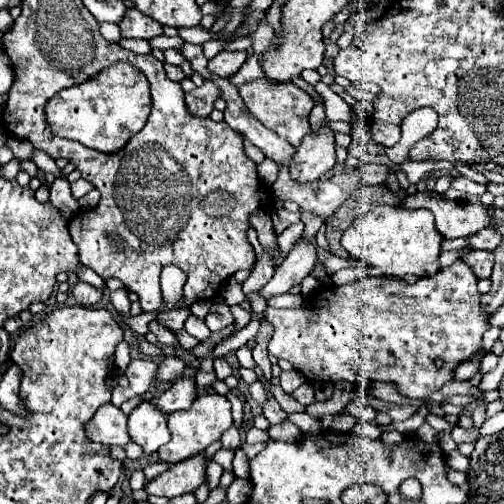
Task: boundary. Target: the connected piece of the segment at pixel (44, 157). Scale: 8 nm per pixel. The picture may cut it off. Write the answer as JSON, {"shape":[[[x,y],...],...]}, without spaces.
{"shape":[[[34,150],[32,161],[45,173],[52,173],[56,178],[66,178],[66,176],[62,174],[61,170],[57,167],[55,161],[43,151]]]}

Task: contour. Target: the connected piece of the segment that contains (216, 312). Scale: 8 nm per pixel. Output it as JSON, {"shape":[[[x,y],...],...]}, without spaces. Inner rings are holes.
{"shape":[[[213,303],[205,318],[205,323],[211,332],[217,332],[234,323],[234,317],[228,305]]]}

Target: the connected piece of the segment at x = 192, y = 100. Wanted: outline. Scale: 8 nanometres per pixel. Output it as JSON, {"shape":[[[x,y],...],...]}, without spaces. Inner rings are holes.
{"shape":[[[206,79],[202,87],[192,89],[190,93],[186,93],[186,105],[192,111],[192,115],[196,117],[208,117],[210,111],[214,109],[214,101],[220,99],[220,91],[214,79]]]}

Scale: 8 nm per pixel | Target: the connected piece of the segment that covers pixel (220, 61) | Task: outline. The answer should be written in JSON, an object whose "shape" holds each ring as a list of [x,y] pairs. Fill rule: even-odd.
{"shape":[[[220,51],[216,57],[212,57],[208,61],[208,71],[212,75],[218,75],[218,77],[234,75],[242,67],[242,63],[246,61],[246,57],[248,57],[246,51],[234,51],[234,53]]]}

